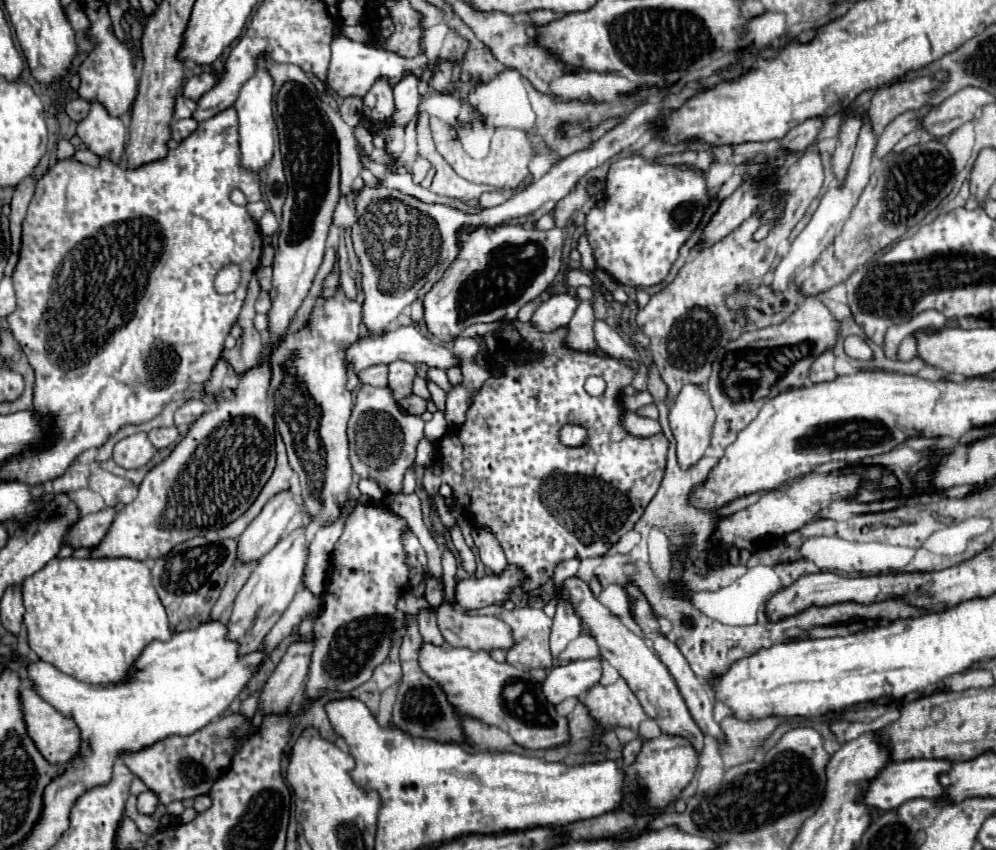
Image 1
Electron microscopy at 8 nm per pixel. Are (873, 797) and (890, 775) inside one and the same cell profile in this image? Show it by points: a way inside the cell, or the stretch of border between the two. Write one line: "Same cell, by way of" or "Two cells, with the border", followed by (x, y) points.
Same cell, by way of (877, 787)

